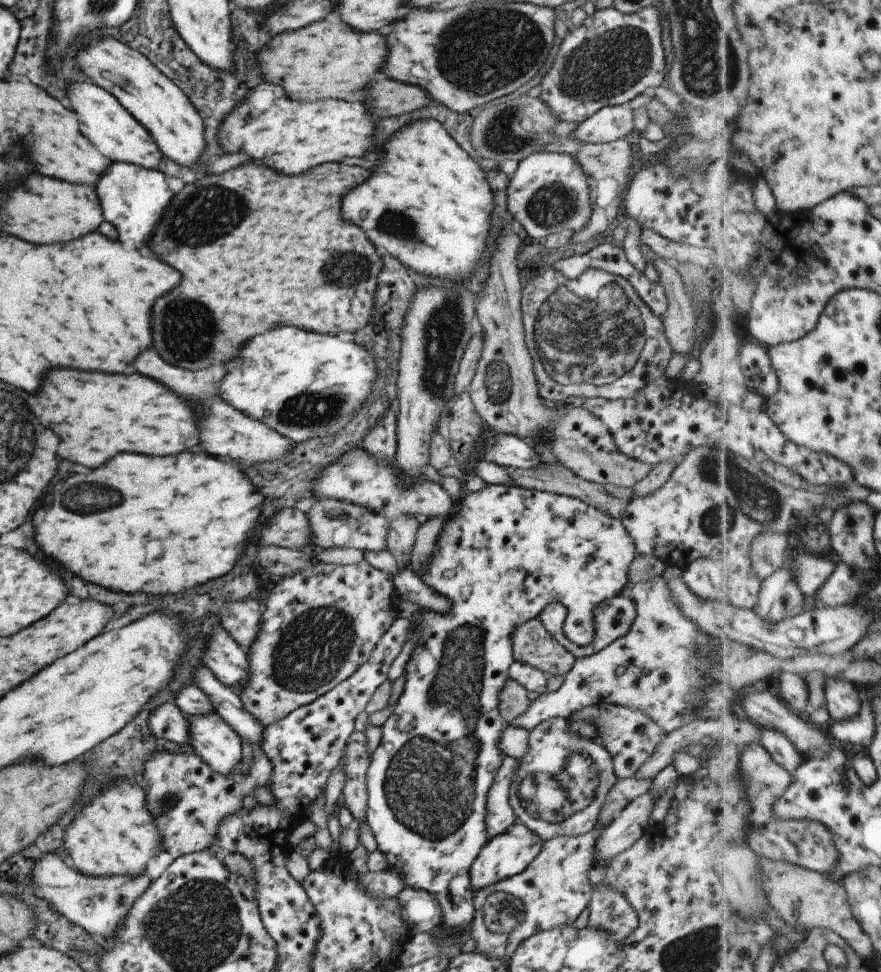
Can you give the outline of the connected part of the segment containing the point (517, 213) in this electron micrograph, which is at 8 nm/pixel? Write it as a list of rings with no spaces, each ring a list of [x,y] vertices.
[[[539,152],[527,156],[509,180],[506,195],[514,222],[534,240],[550,238],[564,230],[578,232],[588,224],[593,212],[587,176],[570,154]]]

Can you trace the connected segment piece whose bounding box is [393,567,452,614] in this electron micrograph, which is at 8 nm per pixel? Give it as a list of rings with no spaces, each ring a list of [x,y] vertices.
[[[406,567],[402,572],[396,574],[393,582],[397,602],[408,600],[417,604],[422,610],[450,614],[450,610],[452,610],[450,600],[436,594],[432,588],[426,586],[411,567]]]

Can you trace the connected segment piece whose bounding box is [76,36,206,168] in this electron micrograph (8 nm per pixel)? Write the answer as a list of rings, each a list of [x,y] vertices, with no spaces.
[[[104,36],[98,44],[84,46],[77,52],[78,66],[87,80],[107,90],[152,135],[167,160],[191,168],[202,158],[206,148],[204,121],[187,94],[164,76],[140,51]]]

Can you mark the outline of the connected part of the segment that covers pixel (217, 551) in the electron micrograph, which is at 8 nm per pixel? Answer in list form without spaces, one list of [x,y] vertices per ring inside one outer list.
[[[182,452],[168,458],[118,454],[92,474],[76,474],[64,482],[56,482],[54,500],[50,496],[48,506],[38,508],[34,514],[34,530],[36,542],[46,556],[58,560],[74,574],[78,572],[90,584],[112,586],[112,590],[128,594],[178,594],[220,578],[234,568],[236,558],[242,556],[254,532],[262,500],[262,494],[252,488],[238,466],[206,452]]]

